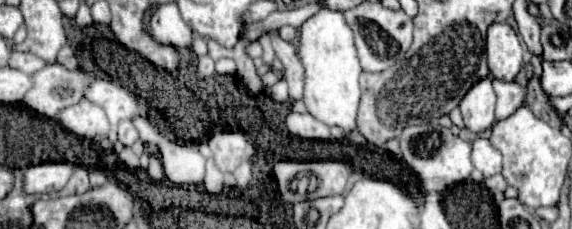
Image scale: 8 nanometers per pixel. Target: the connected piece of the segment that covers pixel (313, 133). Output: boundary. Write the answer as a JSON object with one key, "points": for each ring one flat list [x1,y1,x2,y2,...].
{"points":[[290,112,286,116,286,128,290,130,290,134,300,136,300,138,308,138,308,140,330,140,330,128,326,124,322,124,320,120,316,120,312,114,298,114,298,112]]}

